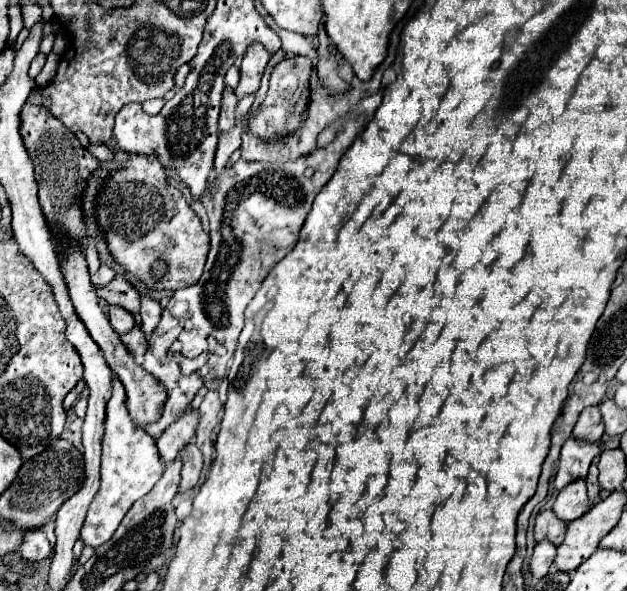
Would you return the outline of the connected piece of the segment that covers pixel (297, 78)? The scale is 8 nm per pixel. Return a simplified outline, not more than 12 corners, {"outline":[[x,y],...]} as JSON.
{"outline":[[283,58],[249,124],[263,138],[293,134],[307,112],[311,60]]}

